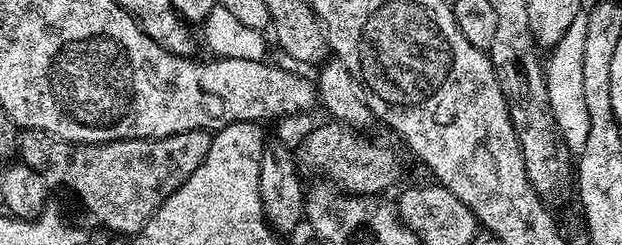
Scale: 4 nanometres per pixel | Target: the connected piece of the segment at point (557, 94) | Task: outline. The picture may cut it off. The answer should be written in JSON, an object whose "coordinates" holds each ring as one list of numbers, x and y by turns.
{"coordinates":[[579,17,571,28,567,28,563,40,551,47,550,58,545,66,545,83,547,96,551,104,551,112,555,116,557,130,561,134,561,141,569,147,574,155,580,156,587,143,588,120,586,101,583,100,583,52,584,37,587,36,587,18]]}

